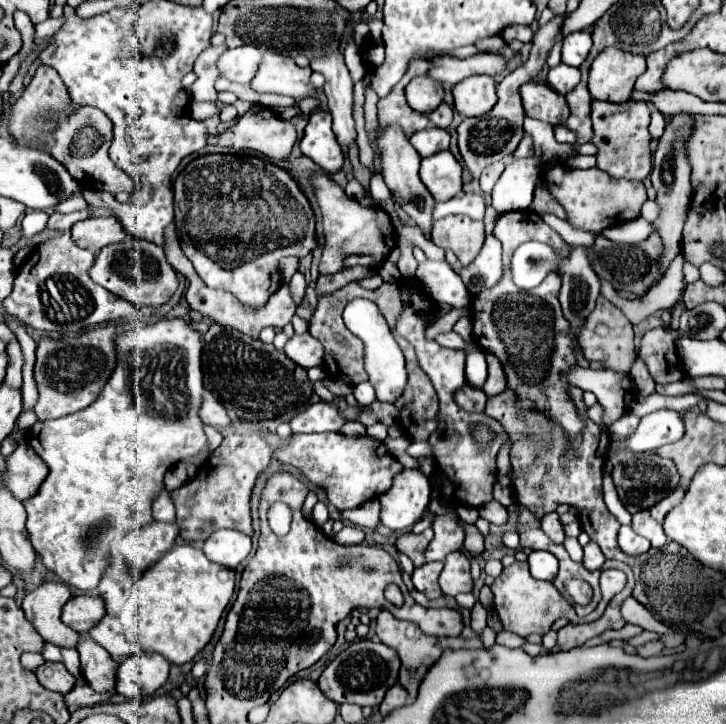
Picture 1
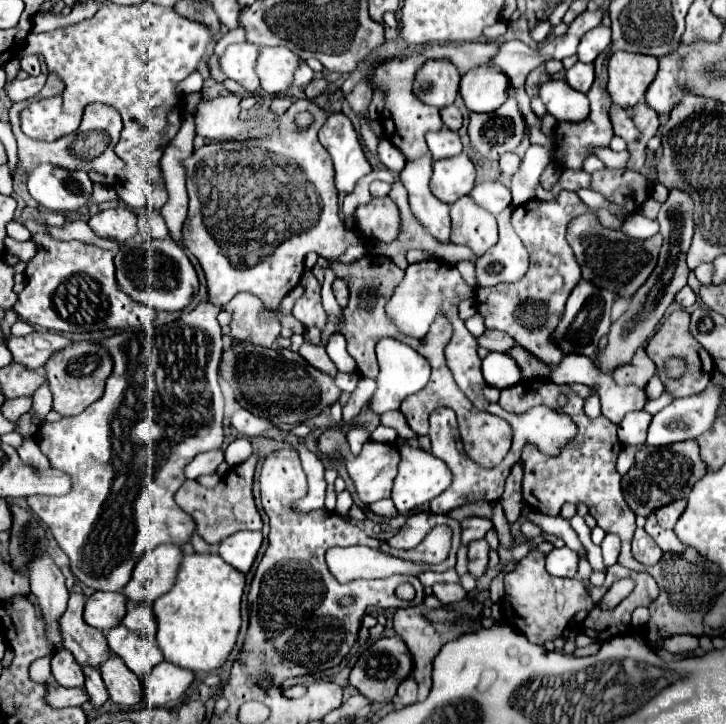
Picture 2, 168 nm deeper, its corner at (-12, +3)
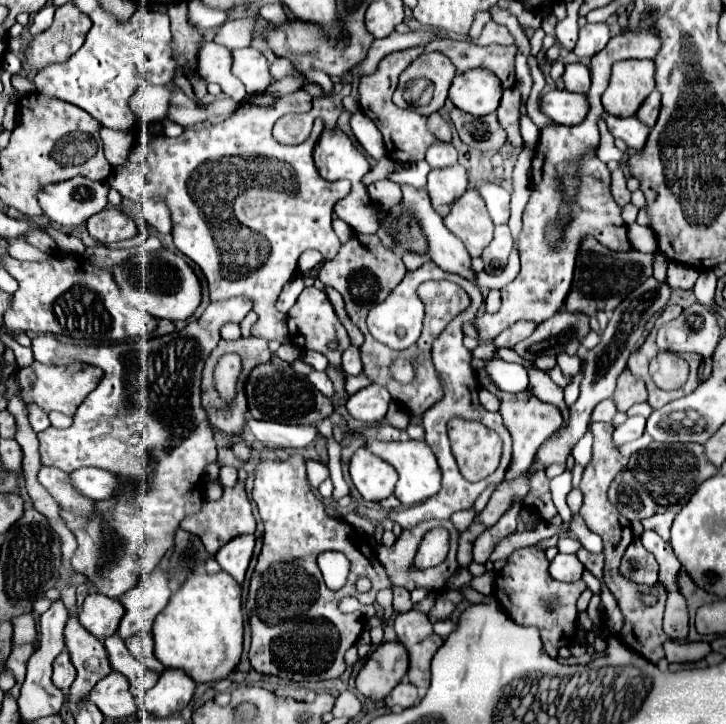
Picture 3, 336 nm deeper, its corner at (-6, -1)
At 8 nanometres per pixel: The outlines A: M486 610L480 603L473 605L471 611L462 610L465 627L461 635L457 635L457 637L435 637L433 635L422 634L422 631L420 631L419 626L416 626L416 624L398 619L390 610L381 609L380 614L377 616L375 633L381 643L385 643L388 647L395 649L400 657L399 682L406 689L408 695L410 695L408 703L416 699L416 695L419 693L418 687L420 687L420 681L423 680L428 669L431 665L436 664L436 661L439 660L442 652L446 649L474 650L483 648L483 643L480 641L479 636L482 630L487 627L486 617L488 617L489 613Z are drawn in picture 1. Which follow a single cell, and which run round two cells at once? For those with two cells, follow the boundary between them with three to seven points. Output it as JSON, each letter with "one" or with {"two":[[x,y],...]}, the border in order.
{"A":{"two":[[470,611],[470,628],[478,637]]}}

